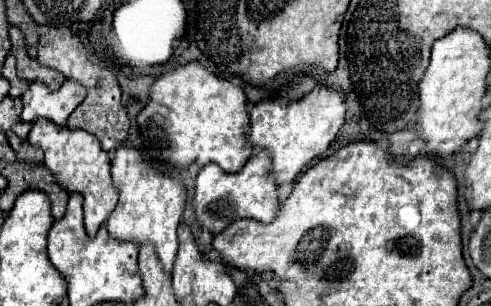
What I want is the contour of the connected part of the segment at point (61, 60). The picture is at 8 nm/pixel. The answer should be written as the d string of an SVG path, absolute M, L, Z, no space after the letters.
M49 29L47 33L43 33L37 45L37 61L49 69L63 73L65 79L73 79L81 83L87 91L87 97L83 99L83 103L79 103L75 111L69 115L67 129L85 129L99 139L105 151L117 149L127 137L129 117L125 107L121 105L121 89L111 69L101 59L91 55L83 47L83 43L71 35L69 29Z

